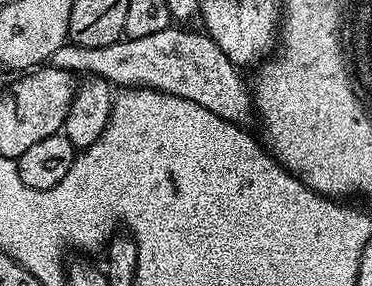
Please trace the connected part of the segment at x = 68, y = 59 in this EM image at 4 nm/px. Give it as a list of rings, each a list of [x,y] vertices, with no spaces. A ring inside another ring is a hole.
[[[170,27],[163,31],[155,31],[155,35],[143,35],[143,39],[125,37],[107,47],[79,47],[67,43],[59,47],[59,51],[55,51],[51,65],[54,69],[66,69],[68,73],[74,75],[102,77],[113,87],[158,89],[167,95],[179,95],[179,99],[191,99],[191,103],[199,103],[199,107],[207,107],[207,111],[219,115],[219,119],[227,119],[242,127],[250,124],[248,121],[249,113],[251,117],[251,93],[247,88],[247,81],[245,85],[244,79],[241,78],[242,70],[233,65],[227,59],[227,55],[223,55],[223,51],[219,51],[219,47],[204,31],[192,33],[189,27]]]

